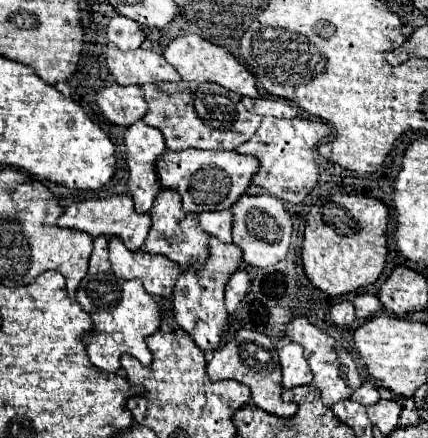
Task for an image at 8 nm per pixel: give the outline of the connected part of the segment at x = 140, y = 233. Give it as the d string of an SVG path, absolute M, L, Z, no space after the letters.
M112 195L106 199L88 199L82 203L74 203L70 205L64 215L58 219L60 227L68 227L68 229L76 229L76 231L84 231L90 237L118 237L124 241L124 245L130 251L140 251L140 247L144 245L144 239L150 231L150 215L140 215L134 211L134 201L130 195Z

